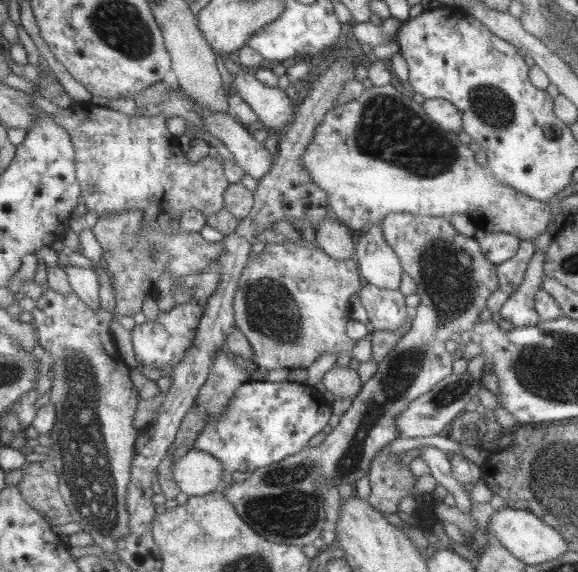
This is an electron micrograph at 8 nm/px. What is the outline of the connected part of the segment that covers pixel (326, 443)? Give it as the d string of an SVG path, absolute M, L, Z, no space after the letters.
M390 213L380 226L385 243L399 258L404 274L411 277L417 287L419 304L412 309L411 326L379 363L377 371L362 384L360 391L352 397L349 408L340 416L338 424L325 435L318 446L311 447L307 444L299 452L279 462L247 473L241 483L232 481L229 487L219 488L225 500L236 509L236 513L267 542L302 547L320 537L319 532L326 528L327 520L323 498L313 486L316 482L315 476L322 476L322 480L332 486L339 486L343 482L354 485L356 480L367 476L373 457L400 434L395 419L412 400L431 390L435 383L452 373L452 358L445 350L445 340L451 339L459 332L470 332L478 321L479 312L486 306L487 298L497 289L496 266L481 254L479 244L472 237L467 238L457 233L446 217Z

